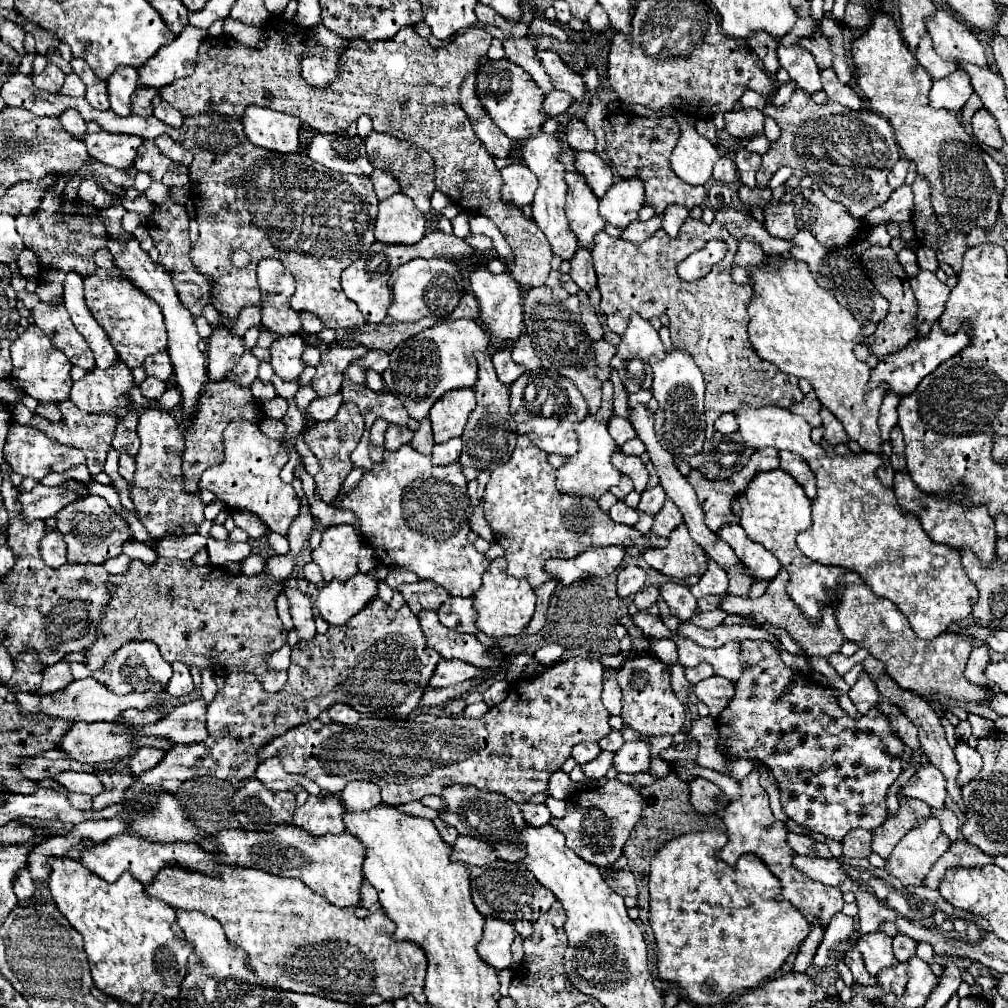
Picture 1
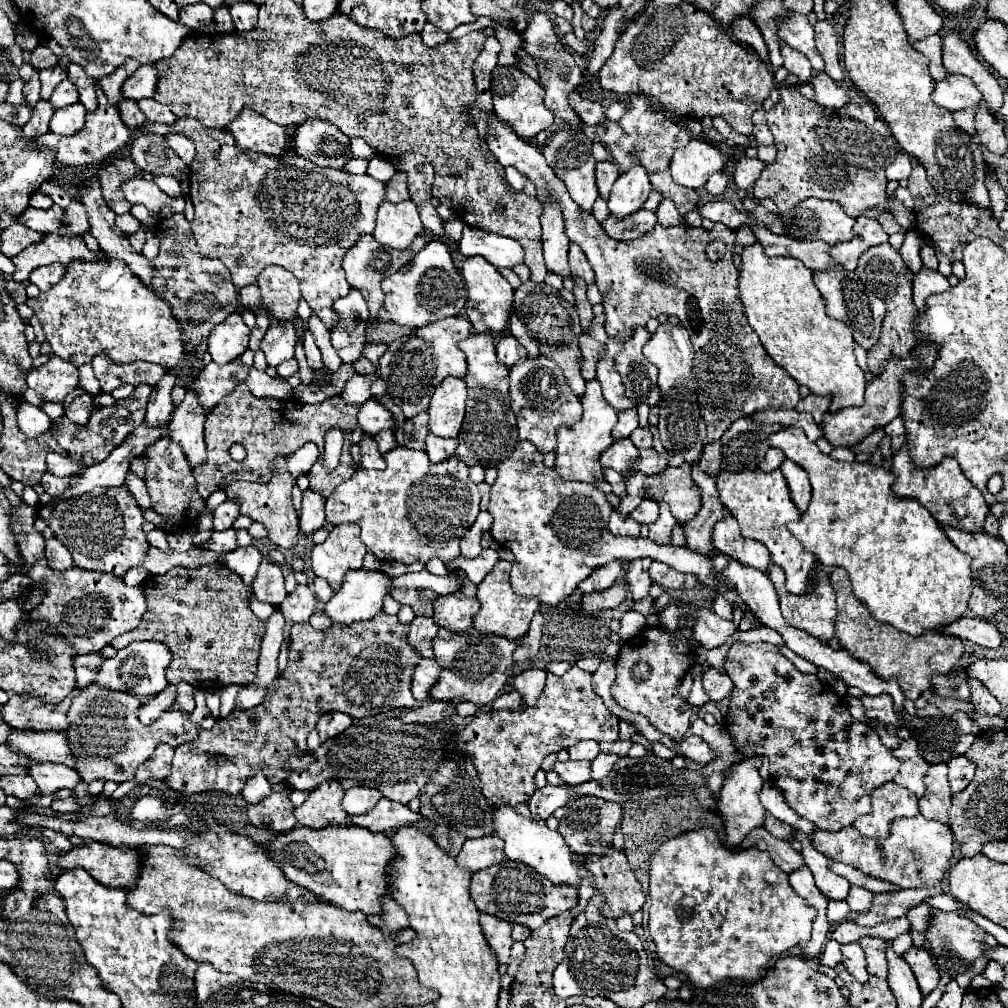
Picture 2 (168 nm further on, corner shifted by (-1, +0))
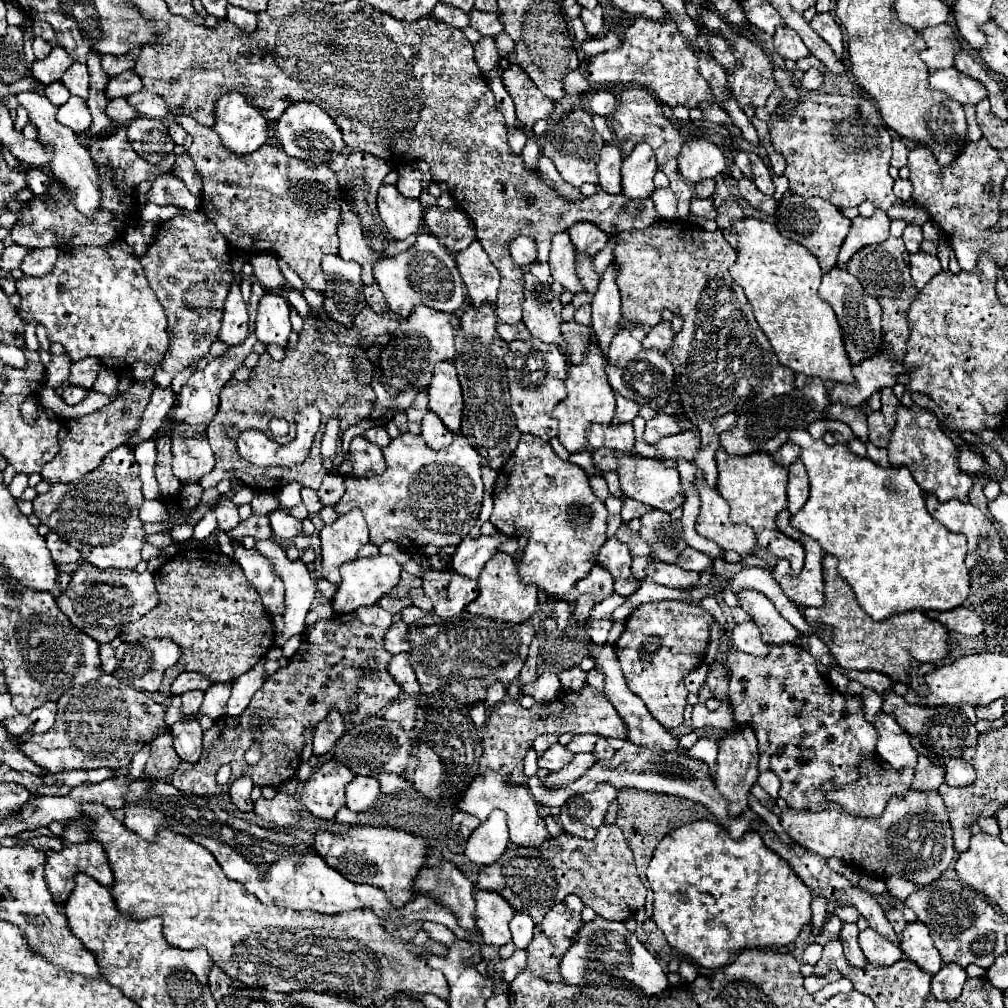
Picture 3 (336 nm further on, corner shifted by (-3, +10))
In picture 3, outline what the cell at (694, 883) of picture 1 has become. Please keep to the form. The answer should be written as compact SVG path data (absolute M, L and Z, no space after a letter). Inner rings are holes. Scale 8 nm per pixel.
M702 820L702 822L692 822L692 824L686 824L686 826L680 826L676 828L674 832L670 832L668 836L664 836L656 850L654 850L654 856L648 864L648 870L646 870L646 878L650 882L650 887L654 890L654 922L656 926L664 932L668 944L688 956L692 956L696 960L696 964L704 966L704 968L722 968L726 966L736 952L740 950L746 950L746 948L778 948L778 946L788 946L796 940L796 936L800 934L802 926L810 922L810 902L812 902L812 894L808 892L808 888L804 886L804 882L800 882L800 878L792 872L790 864L780 858L776 852L772 852L764 842L762 842L762 836L758 832L746 832L740 840L732 840L728 836L728 832L720 826L720 824L714 824L714 822L708 822L708 820Z

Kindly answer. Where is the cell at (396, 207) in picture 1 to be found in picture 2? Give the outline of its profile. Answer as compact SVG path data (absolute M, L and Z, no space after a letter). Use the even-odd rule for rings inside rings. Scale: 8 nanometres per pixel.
M412 200L398 204L382 202L376 216L374 238L390 248L408 248L412 240L424 230L424 224L418 216L418 208Z

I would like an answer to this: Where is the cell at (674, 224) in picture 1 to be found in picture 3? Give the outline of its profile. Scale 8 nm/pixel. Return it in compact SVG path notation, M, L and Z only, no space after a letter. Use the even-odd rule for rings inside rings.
M668 186L666 188L656 188L650 198L652 198L660 218L664 218L664 220L674 218L674 214L676 214L676 198L674 198L674 194L672 194L672 190Z

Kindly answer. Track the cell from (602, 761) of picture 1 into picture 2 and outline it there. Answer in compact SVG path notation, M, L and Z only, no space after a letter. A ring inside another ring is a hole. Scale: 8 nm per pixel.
M574 760L556 762L554 764L554 770L570 786L576 786L576 784L582 784L582 782L592 780L592 776L590 776L590 762L586 762L586 760L584 762L574 762Z

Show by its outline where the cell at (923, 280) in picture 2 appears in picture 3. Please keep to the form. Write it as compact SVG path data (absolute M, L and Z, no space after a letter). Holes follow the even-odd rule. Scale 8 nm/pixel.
M918 250L916 254L910 254L908 266L910 266L910 274L912 274L912 280L918 290L922 290L932 280L932 276L936 276L936 272L942 270L938 258L932 254L926 254L922 250Z

